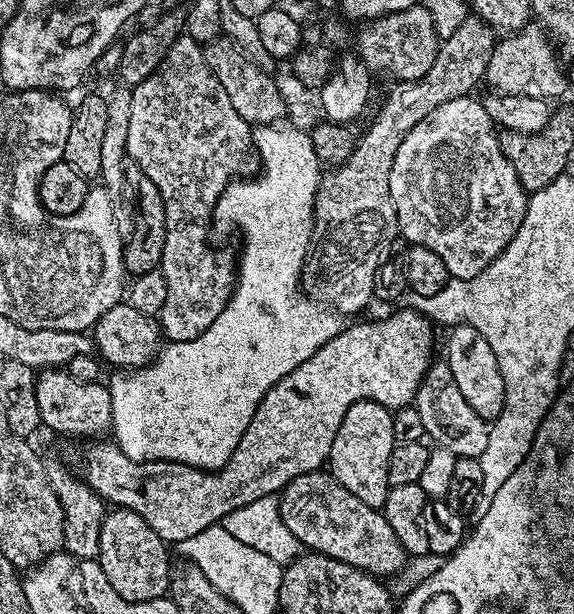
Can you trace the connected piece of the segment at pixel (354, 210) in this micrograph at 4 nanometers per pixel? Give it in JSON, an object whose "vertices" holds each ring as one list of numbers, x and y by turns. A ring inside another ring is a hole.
{"vertices":[[440,63,431,65,433,83,424,79,394,82,377,120,366,129,365,136,357,139,357,147,348,161,334,166,330,175,328,172,321,176,313,202,313,238,301,269,301,287,308,298,328,305,342,316,363,310,369,299,374,298,373,282,383,261,381,254,399,235,389,192,393,158,401,138,412,127,419,125,441,103,457,98,451,85,437,79,445,70]]}

